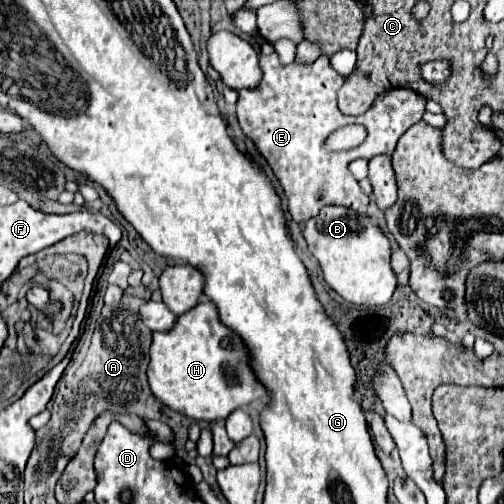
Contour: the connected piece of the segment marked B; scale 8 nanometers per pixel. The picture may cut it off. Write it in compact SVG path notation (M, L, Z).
M338 205L324 207L320 215L306 221L304 239L318 259L324 281L354 305L384 305L396 289L396 275L390 267L390 243L366 215Z

